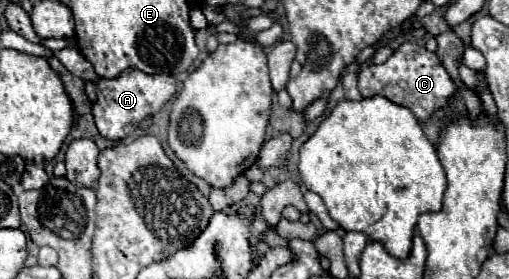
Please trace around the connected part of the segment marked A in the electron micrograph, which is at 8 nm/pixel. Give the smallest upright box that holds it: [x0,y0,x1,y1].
[92,69,176,141]

